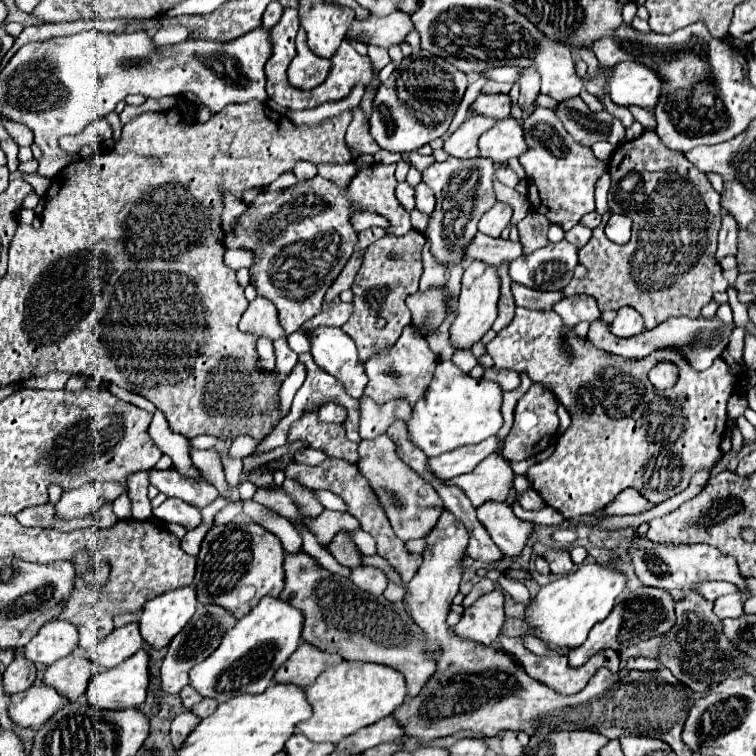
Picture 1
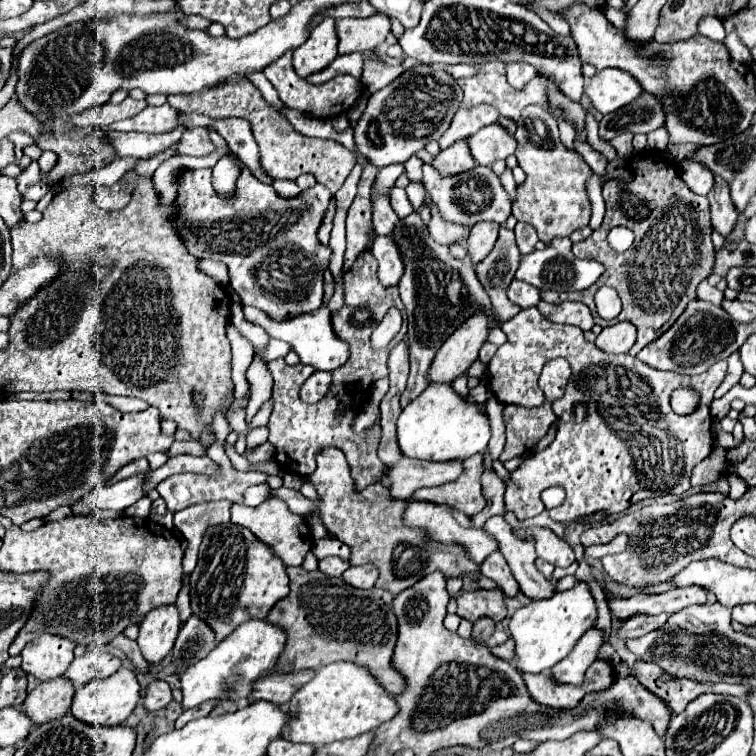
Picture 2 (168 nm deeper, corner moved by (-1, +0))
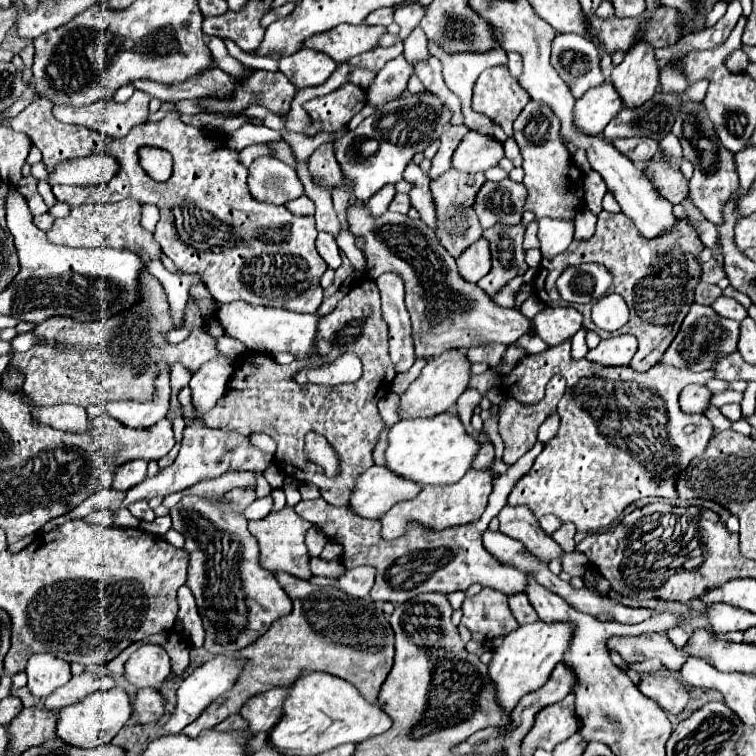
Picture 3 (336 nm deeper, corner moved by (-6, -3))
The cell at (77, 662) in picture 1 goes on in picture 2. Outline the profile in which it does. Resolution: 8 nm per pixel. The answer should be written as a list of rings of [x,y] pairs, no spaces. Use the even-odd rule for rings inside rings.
[[[55,678],[51,682],[37,684],[37,688],[27,696],[21,710],[35,724],[47,724],[51,720],[59,720],[71,708],[75,688],[71,688],[69,680]]]

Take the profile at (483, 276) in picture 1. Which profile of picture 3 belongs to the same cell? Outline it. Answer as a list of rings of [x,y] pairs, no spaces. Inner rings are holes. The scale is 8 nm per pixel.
[[[456,347],[452,349],[446,349],[442,355],[434,357],[432,361],[426,363],[426,367],[422,369],[420,377],[408,387],[408,391],[400,397],[400,413],[402,413],[402,419],[408,419],[410,415],[422,415],[422,417],[432,417],[432,415],[438,415],[438,413],[444,413],[448,411],[456,399],[468,389],[468,383],[470,383],[470,359]]]

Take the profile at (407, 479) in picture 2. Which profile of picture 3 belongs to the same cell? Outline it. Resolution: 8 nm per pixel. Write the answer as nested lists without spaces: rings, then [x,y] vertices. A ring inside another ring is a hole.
[[[370,467],[356,481],[356,491],[352,491],[350,507],[366,519],[380,519],[396,503],[412,499],[422,489],[420,483],[396,475],[388,467]]]

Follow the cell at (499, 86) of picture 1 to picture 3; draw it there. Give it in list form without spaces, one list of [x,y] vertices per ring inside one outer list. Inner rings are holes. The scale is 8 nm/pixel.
[[[496,65],[482,71],[474,83],[474,111],[488,115],[506,131],[508,137],[512,137],[512,123],[528,101],[528,91],[524,91],[522,85],[508,75],[506,65]]]

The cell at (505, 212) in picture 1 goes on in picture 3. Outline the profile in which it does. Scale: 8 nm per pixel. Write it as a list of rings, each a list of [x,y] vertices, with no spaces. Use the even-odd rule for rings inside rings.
[[[482,237],[476,243],[472,243],[468,249],[462,251],[462,255],[456,259],[460,275],[464,279],[478,283],[488,271],[490,271],[490,249],[488,249],[488,239]]]

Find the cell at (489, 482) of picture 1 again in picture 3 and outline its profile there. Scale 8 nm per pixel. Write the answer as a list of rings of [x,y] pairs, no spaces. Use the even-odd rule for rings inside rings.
[[[468,469],[466,475],[458,483],[452,483],[452,485],[426,485],[414,499],[398,503],[396,507],[388,511],[388,515],[380,517],[384,539],[400,537],[406,531],[406,521],[410,519],[418,521],[424,527],[432,527],[432,529],[444,529],[444,527],[478,521],[486,509],[490,493],[492,493],[490,473],[476,471],[476,469]]]

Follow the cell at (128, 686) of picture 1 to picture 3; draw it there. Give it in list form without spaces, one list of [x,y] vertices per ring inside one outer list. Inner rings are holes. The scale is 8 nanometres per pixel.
[[[122,687],[96,691],[96,695],[88,695],[88,699],[82,699],[80,703],[74,703],[72,707],[64,707],[64,711],[60,711],[56,737],[76,747],[106,745],[130,721],[130,717],[132,717],[132,699]]]

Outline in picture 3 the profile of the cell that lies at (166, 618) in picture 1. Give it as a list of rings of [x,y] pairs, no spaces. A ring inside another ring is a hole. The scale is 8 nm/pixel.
[[[144,643],[126,661],[126,677],[140,687],[160,689],[162,681],[170,673],[170,657],[162,645]]]

